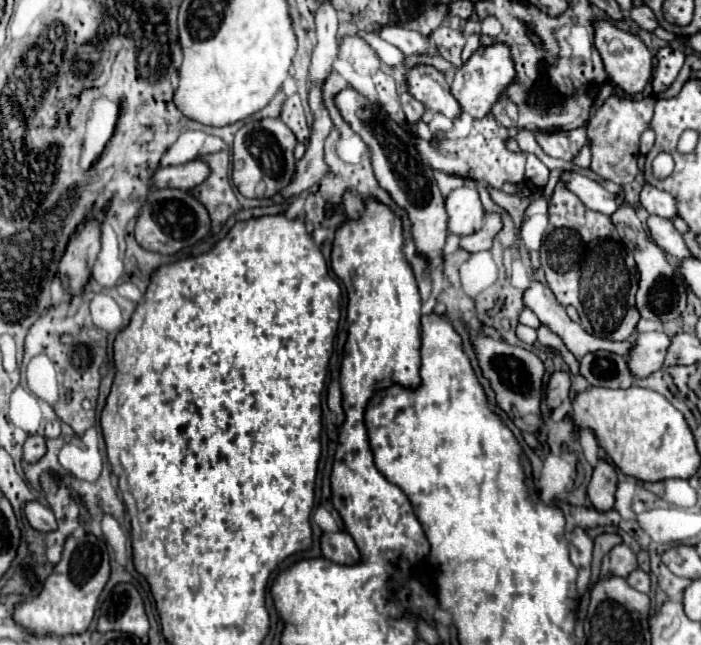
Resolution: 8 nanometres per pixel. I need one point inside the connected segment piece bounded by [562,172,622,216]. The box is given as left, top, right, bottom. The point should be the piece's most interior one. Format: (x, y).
(596, 197)

